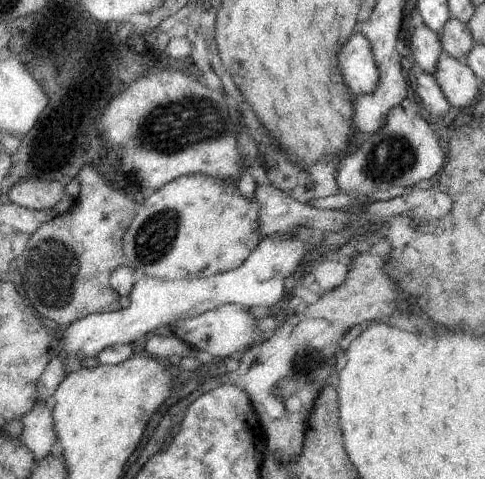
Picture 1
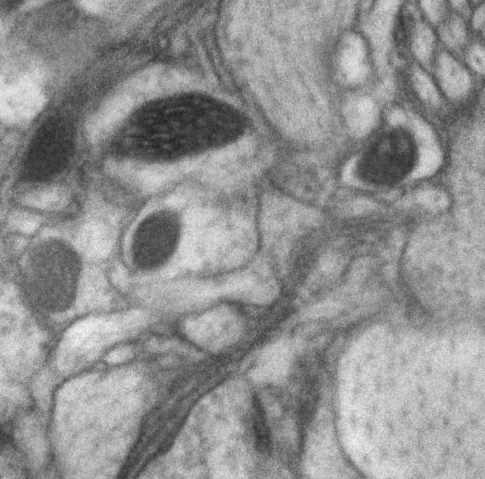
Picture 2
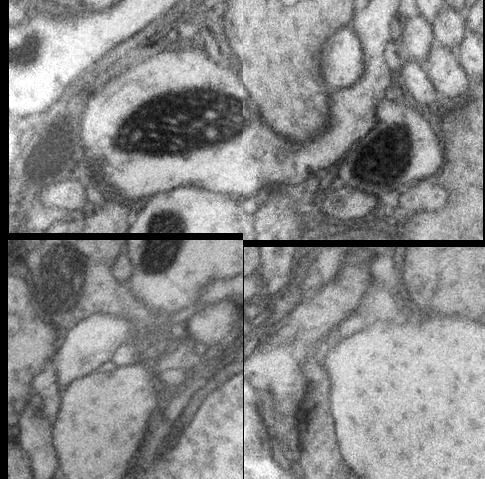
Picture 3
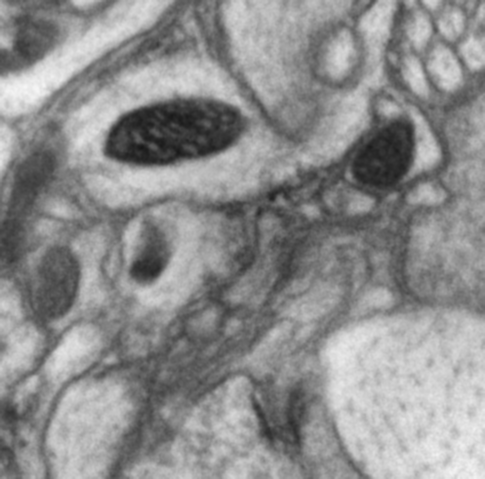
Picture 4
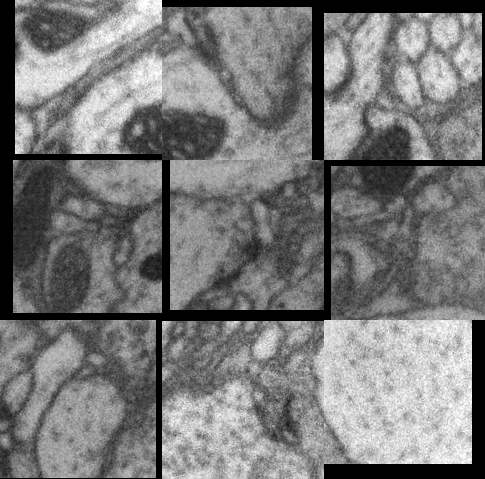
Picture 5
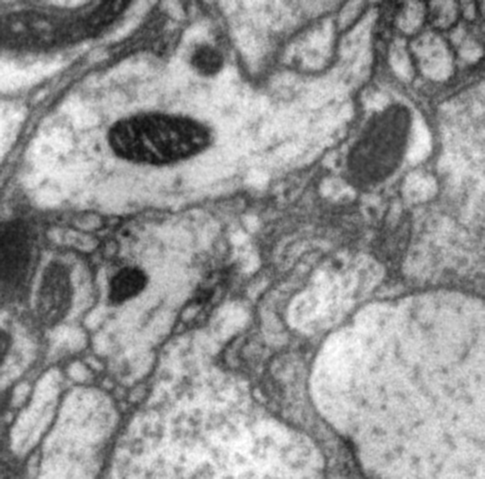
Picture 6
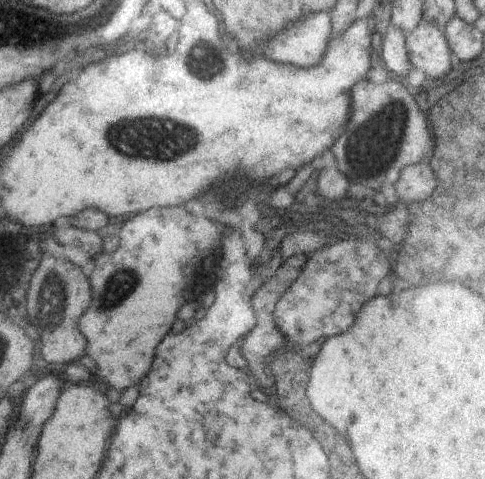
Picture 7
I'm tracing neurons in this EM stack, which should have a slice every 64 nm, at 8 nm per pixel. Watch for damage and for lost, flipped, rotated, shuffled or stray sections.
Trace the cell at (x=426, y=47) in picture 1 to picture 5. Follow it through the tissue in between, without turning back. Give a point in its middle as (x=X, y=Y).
(x=411, y=38)

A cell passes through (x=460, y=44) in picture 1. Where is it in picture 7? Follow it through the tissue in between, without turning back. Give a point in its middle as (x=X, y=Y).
(x=438, y=7)

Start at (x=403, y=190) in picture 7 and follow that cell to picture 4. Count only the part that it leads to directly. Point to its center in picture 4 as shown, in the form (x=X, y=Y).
(x=423, y=194)

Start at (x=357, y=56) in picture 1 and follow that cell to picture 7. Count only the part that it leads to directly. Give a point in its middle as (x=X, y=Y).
(x=303, y=44)

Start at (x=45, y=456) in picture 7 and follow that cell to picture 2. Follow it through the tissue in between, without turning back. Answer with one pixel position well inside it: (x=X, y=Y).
(x=95, y=417)

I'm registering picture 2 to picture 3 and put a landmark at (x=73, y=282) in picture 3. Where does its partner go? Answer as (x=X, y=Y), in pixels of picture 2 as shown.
(x=66, y=283)

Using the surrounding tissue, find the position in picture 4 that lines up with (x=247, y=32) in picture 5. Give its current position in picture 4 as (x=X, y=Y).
(x=259, y=25)

